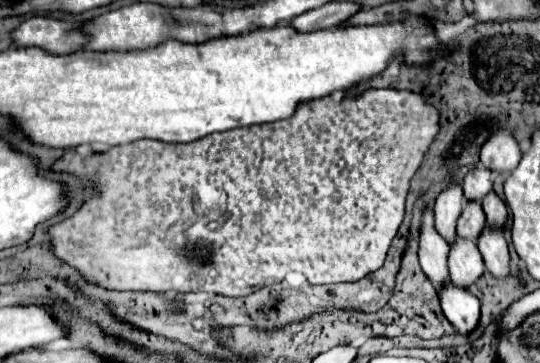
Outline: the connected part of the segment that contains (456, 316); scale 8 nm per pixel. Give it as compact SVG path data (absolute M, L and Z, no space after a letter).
M447 284L439 292L439 298L441 298L441 308L447 320L453 324L453 328L457 328L461 336L469 336L477 328L481 318L479 300L471 292L457 288L453 284Z

